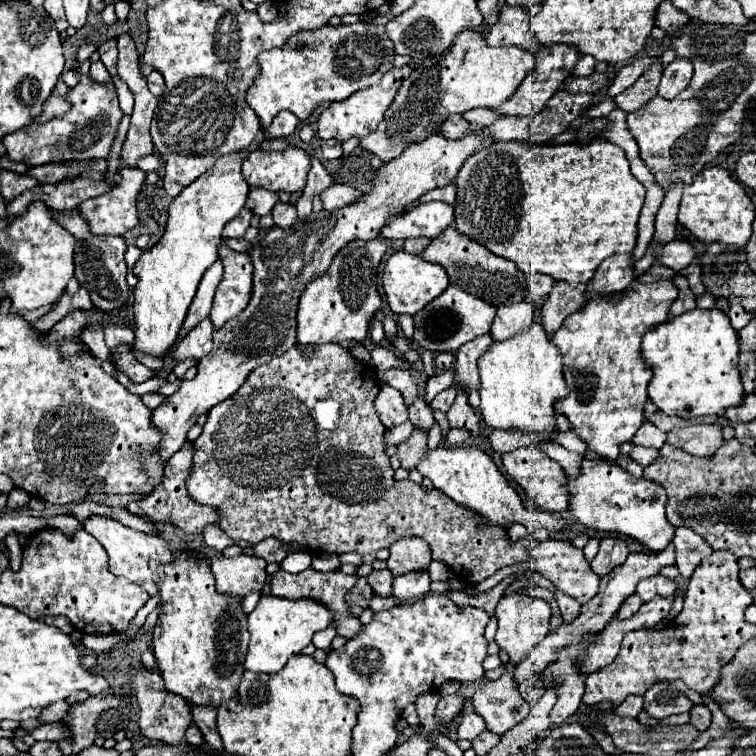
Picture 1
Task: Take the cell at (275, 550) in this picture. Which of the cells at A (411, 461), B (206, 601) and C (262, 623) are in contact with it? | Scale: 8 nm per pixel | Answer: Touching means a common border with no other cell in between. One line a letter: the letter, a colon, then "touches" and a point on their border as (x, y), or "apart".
A: apart
B: apart
C: apart

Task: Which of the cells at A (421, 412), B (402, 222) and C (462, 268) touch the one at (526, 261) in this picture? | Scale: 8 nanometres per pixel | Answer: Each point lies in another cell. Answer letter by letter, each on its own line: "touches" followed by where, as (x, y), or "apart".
A: apart
B: touches (454, 214)
C: touches (490, 250)

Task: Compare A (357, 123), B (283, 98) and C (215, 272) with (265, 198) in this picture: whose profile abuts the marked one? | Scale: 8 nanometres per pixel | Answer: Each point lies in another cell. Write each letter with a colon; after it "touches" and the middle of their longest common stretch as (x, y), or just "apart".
A: apart
B: apart
C: apart

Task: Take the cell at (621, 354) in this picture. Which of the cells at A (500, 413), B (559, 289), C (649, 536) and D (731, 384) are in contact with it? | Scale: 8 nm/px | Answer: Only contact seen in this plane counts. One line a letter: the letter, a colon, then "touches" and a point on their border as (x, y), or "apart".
A: touches (562, 372)
B: touches (569, 315)
C: touches (608, 461)
D: touches (644, 358)

